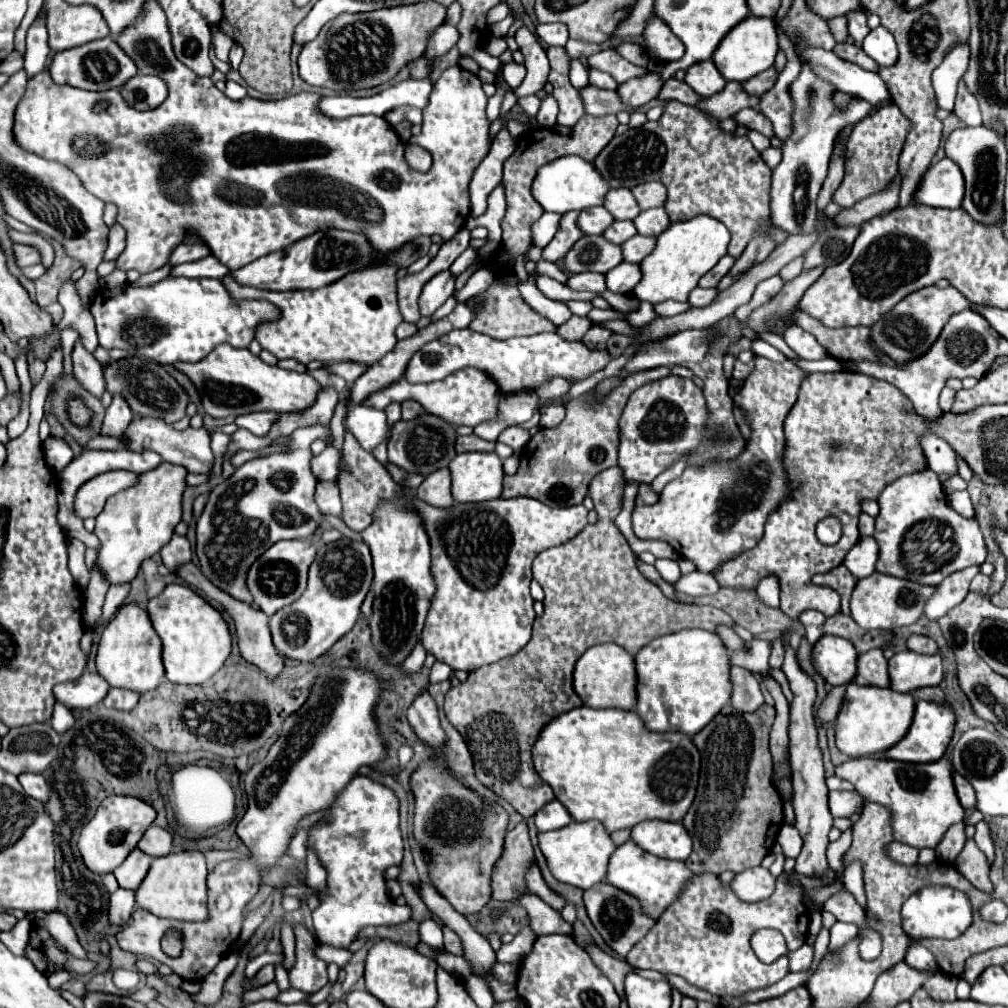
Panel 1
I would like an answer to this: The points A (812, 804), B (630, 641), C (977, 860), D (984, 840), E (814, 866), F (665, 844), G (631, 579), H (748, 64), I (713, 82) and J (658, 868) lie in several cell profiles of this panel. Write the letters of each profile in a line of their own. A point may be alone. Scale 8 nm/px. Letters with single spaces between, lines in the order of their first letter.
A E
B G
C
D
F
H
I
J

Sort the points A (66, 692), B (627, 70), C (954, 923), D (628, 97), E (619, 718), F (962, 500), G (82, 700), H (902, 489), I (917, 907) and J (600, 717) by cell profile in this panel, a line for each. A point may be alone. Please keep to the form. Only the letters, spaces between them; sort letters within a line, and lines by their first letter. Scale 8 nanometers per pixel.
A G
B
C I
D
E J
F
H

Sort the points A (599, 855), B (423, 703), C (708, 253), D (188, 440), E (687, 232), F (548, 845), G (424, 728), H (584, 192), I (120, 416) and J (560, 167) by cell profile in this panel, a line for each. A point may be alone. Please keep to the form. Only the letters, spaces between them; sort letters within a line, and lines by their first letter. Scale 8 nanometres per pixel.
A F
B G
C E
D
H J
I

